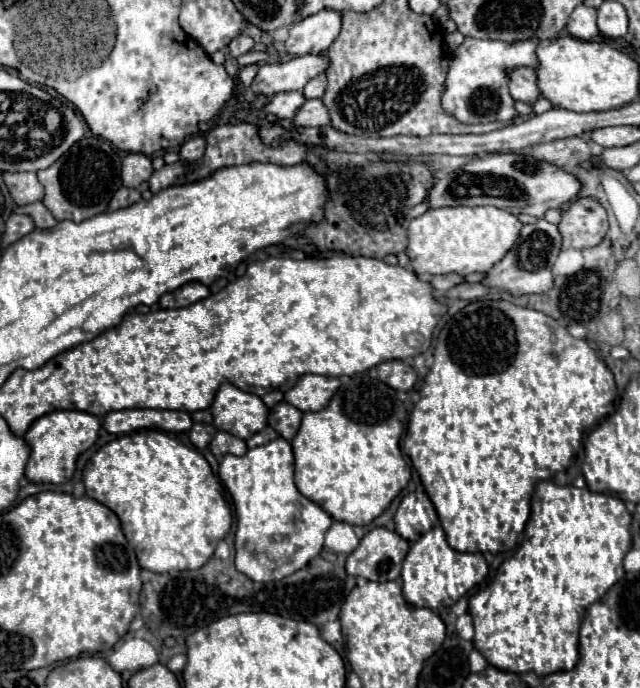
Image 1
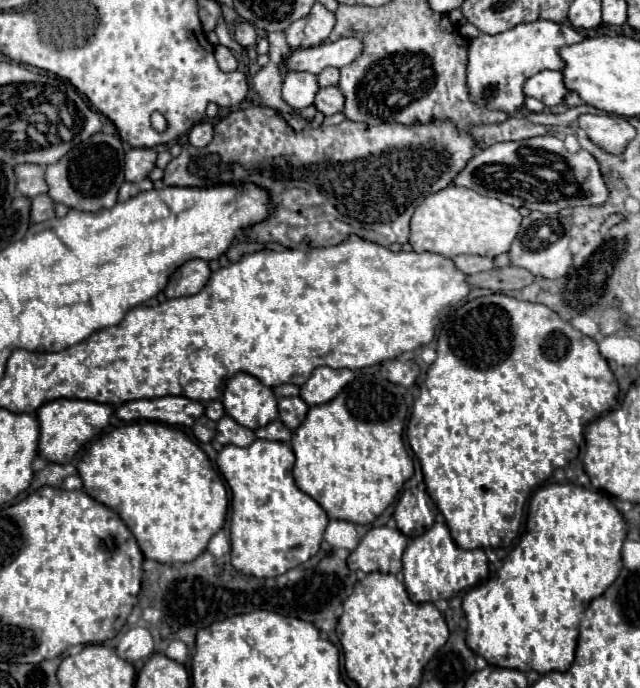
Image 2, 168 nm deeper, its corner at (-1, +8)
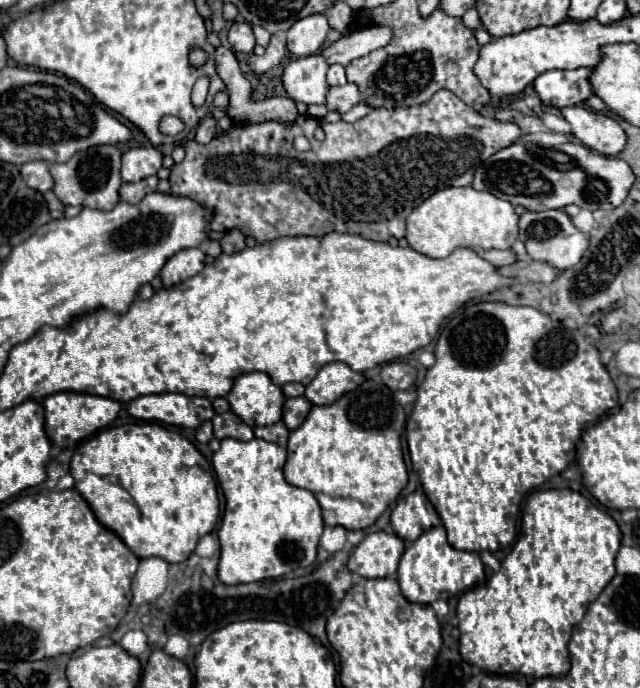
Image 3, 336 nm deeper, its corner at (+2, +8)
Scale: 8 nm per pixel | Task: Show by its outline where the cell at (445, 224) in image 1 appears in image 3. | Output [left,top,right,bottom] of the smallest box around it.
[407,186,519,258]

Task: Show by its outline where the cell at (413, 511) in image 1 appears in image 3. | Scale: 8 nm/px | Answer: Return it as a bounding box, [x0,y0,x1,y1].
[391,492,440,542]

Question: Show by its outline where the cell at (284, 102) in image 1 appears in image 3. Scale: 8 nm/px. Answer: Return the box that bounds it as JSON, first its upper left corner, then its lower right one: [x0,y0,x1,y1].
[283,54,329,104]

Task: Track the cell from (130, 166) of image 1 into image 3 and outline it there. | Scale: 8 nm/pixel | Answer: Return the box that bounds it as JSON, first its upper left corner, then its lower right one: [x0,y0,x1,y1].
[121,146,163,182]

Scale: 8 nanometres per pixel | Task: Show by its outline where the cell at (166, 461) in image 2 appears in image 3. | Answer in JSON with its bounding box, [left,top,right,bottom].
[71,422,219,562]

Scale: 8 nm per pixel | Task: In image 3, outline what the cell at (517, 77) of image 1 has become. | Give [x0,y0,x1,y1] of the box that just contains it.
[533,68,593,108]

